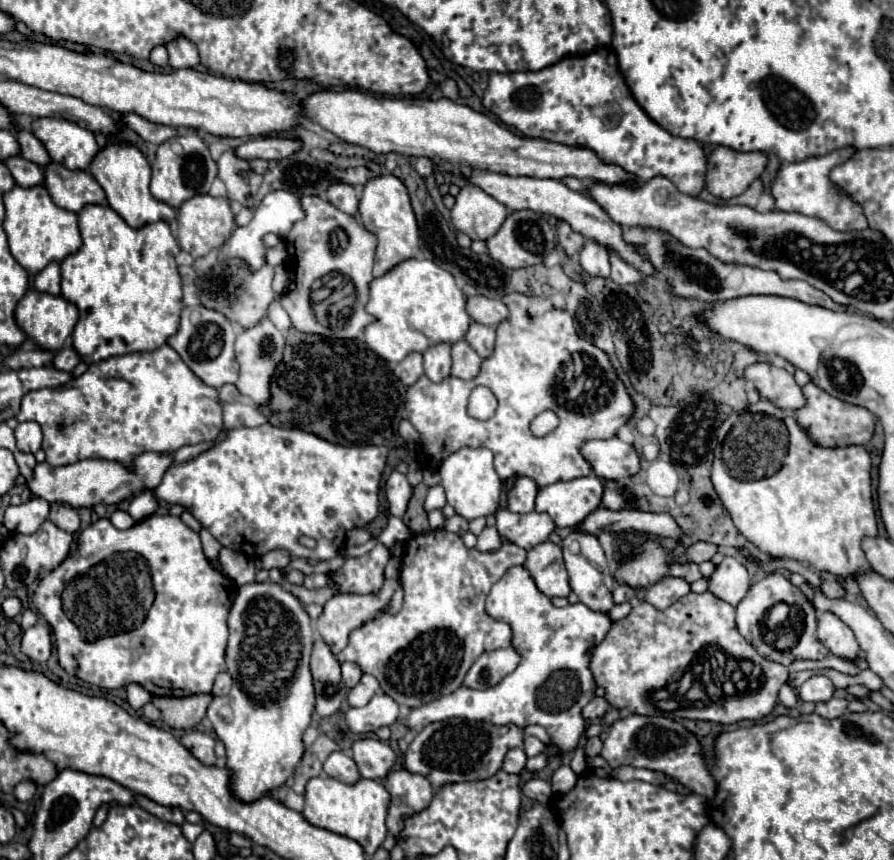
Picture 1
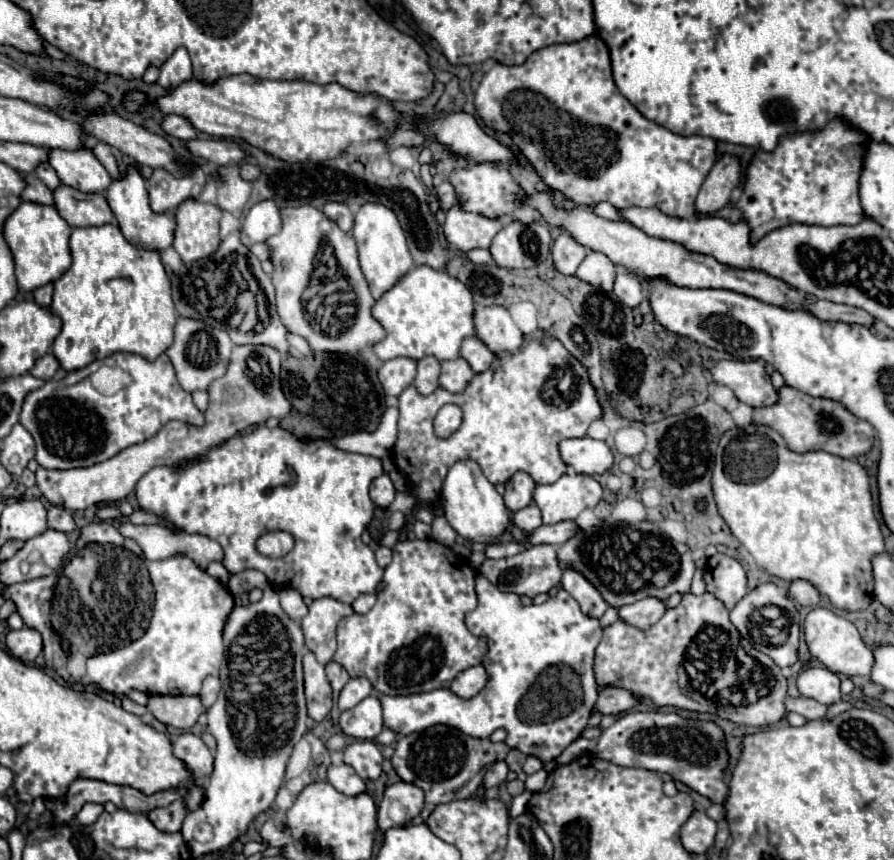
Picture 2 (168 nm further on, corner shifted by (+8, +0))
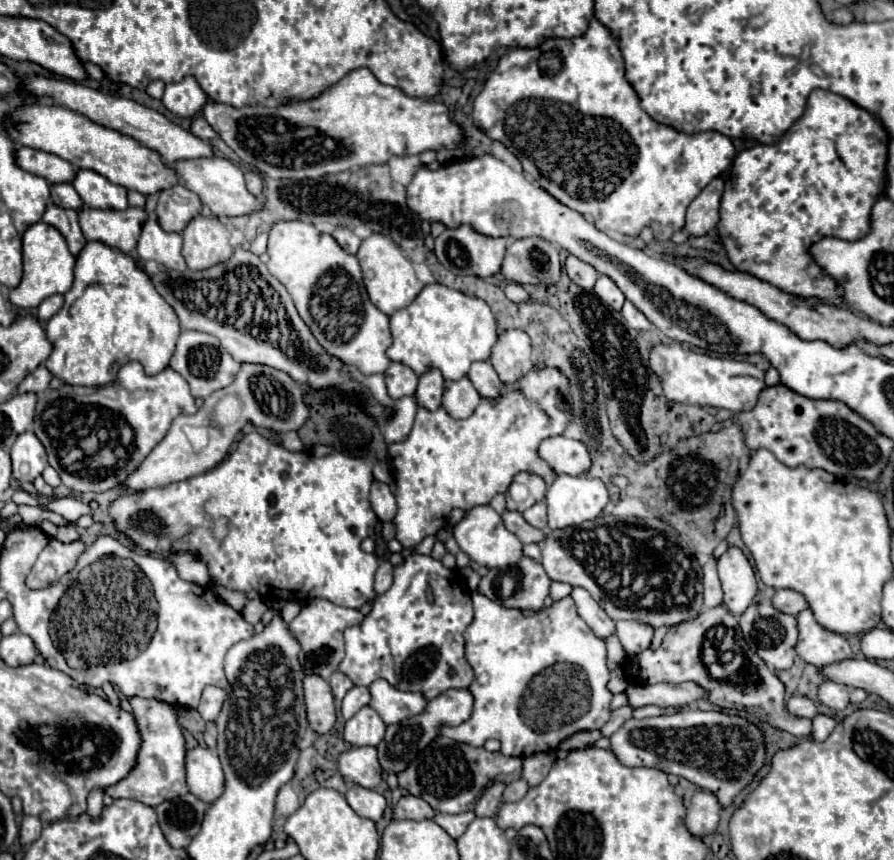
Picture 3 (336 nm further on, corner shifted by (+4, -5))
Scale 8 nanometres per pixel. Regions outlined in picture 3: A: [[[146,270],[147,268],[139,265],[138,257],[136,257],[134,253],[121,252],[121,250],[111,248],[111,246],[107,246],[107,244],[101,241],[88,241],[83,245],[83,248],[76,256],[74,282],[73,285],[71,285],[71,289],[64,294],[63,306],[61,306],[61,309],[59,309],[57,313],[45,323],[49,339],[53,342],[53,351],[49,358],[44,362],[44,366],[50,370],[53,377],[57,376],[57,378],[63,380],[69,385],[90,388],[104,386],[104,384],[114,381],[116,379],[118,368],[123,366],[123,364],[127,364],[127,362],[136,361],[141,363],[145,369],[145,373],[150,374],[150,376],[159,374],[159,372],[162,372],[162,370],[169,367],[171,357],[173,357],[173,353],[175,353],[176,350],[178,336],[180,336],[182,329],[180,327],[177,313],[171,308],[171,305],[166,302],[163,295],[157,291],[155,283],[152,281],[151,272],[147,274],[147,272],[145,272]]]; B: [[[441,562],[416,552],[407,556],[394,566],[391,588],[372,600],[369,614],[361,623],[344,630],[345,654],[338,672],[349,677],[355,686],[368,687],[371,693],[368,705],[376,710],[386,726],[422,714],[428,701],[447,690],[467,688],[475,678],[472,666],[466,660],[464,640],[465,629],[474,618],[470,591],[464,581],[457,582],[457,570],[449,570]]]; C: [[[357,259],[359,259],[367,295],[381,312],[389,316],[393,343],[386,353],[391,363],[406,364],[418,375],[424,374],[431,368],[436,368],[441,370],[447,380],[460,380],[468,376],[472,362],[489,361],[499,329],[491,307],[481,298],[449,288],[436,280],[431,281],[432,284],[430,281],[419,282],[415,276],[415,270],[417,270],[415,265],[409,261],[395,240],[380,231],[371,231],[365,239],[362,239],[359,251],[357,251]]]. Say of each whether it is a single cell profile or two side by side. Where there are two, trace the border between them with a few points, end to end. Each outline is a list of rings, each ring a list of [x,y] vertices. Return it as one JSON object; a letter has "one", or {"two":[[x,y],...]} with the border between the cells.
{"A":"one","B":{"two":[[367,686],[375,679],[381,678],[398,689],[419,692],[428,700]]},"C":{"two":[[427,282],[409,303],[395,310],[389,316]]}}

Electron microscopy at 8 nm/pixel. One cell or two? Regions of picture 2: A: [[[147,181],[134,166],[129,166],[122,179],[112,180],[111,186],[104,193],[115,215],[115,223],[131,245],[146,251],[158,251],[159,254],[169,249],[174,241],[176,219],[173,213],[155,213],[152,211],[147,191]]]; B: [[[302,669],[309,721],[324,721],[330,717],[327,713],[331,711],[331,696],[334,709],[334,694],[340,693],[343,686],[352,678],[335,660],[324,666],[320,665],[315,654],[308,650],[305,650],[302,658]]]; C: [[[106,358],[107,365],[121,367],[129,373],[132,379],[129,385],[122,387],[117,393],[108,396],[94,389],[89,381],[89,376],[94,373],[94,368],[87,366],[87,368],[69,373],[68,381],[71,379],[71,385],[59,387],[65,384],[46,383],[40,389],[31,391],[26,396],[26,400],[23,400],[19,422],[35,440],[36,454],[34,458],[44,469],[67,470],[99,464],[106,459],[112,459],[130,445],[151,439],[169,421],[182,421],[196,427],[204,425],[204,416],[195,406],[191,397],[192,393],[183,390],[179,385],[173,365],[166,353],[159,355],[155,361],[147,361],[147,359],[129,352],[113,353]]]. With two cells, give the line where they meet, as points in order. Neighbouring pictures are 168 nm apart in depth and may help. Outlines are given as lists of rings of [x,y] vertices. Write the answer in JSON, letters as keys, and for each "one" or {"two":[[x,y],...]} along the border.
{"A":"one","B":{"two":[[324,665],[326,678],[334,693]]},"C":"one"}

